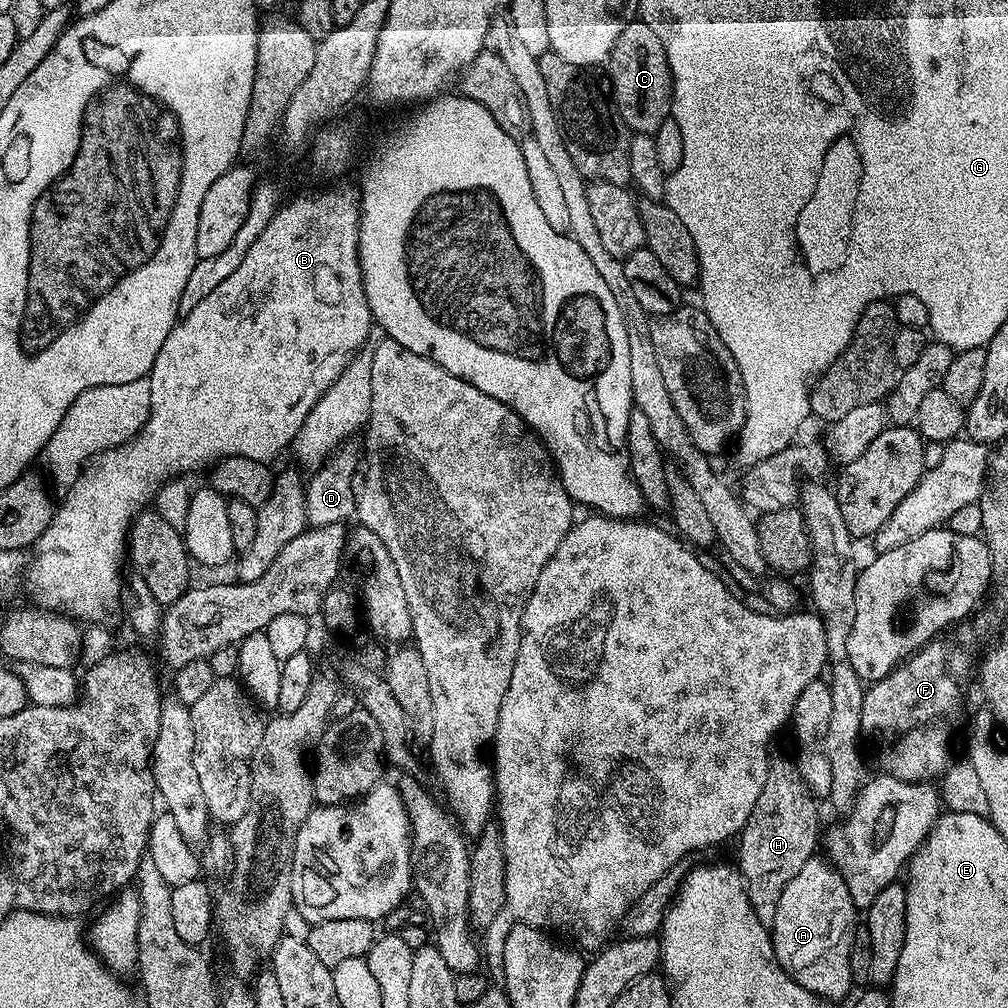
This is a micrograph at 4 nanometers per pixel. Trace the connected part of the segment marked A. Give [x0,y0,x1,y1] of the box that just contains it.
[770,855,858,1001]

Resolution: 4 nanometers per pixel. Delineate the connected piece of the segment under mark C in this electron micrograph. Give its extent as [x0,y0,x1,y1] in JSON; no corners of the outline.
[606,18,672,134]

